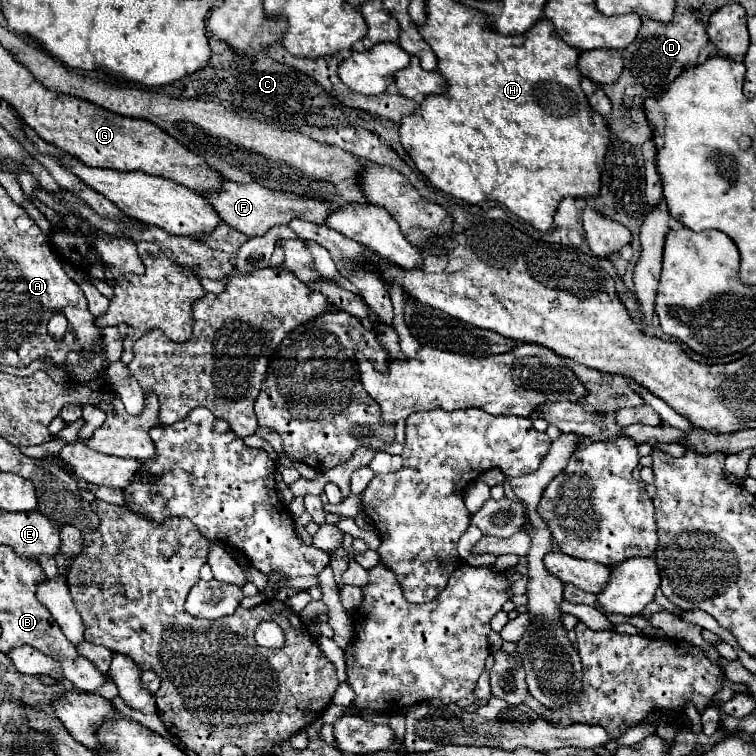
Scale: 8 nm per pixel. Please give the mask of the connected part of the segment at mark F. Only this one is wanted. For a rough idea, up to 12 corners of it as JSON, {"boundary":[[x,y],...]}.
{"boundary":[[223,178],[205,198],[247,238],[301,218],[325,224],[333,204]]}

